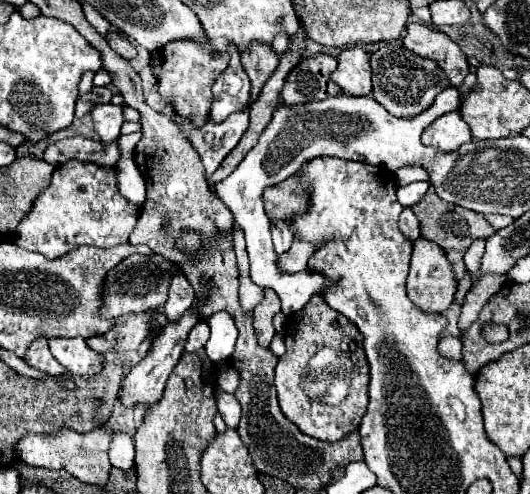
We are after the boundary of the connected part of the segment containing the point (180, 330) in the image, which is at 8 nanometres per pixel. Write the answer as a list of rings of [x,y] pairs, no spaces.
[[[189,309],[189,311],[185,311],[185,315],[177,323],[167,323],[163,333],[155,337],[147,357],[141,363],[137,363],[135,367],[131,367],[131,371],[127,373],[123,389],[119,393],[119,401],[121,401],[123,407],[137,407],[137,405],[151,407],[163,397],[163,389],[165,389],[167,377],[175,369],[175,365],[177,365],[177,361],[179,361],[179,357],[183,353],[183,343],[185,343],[189,331],[193,329],[193,325],[197,321],[199,321],[197,313],[193,313],[193,309]]]

